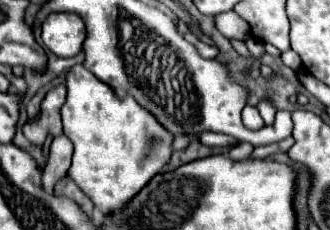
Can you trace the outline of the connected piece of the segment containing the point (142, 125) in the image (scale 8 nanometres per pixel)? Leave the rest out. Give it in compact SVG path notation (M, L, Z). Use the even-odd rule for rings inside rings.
M83 64L73 66L67 72L67 100L61 108L63 116L63 134L73 142L73 164L69 168L69 178L93 200L95 206L101 208L101 212L109 214L113 210L123 208L155 174L161 172L161 168L171 160L173 154L173 134L155 120L151 112L147 112L129 92L123 92L121 96L109 88L109 84L95 78L89 70L83 68Z

